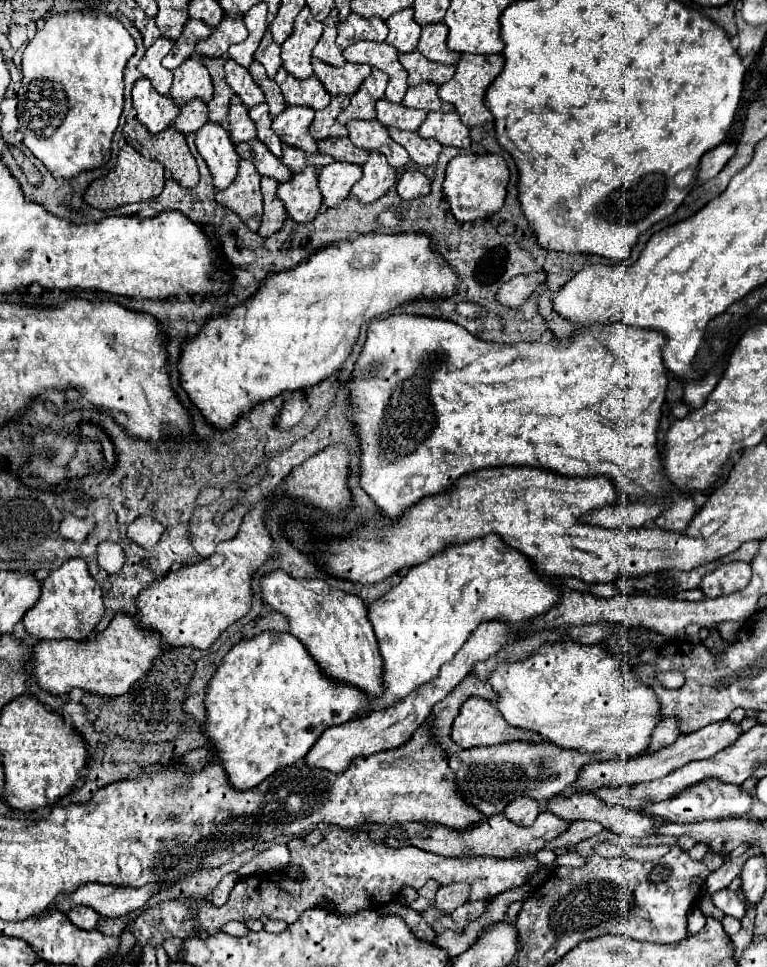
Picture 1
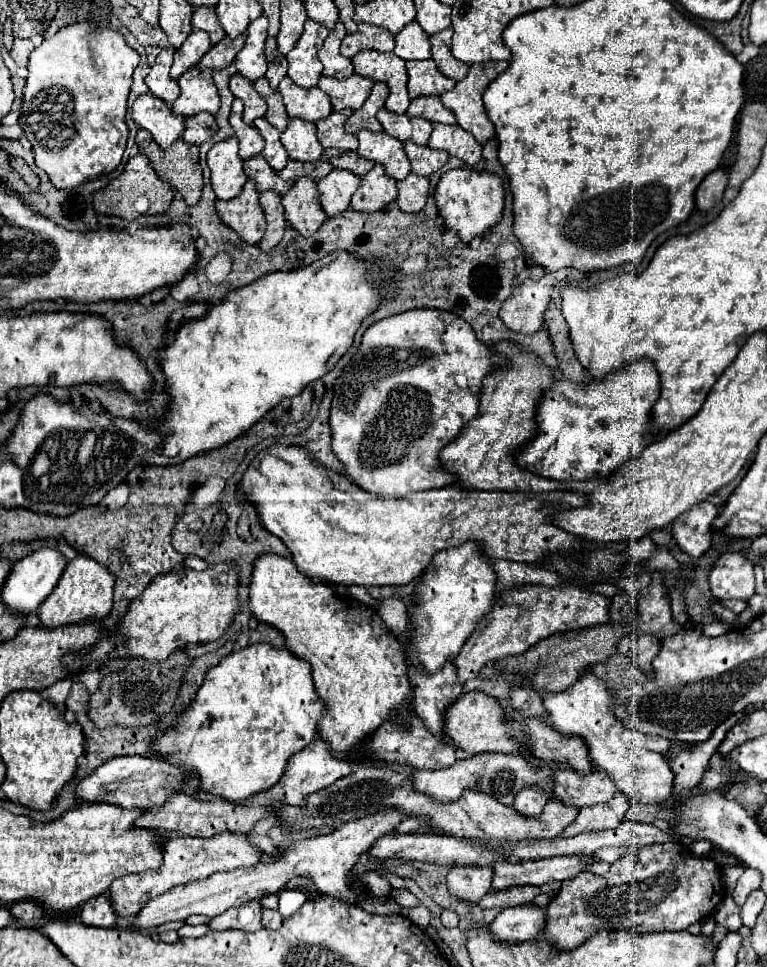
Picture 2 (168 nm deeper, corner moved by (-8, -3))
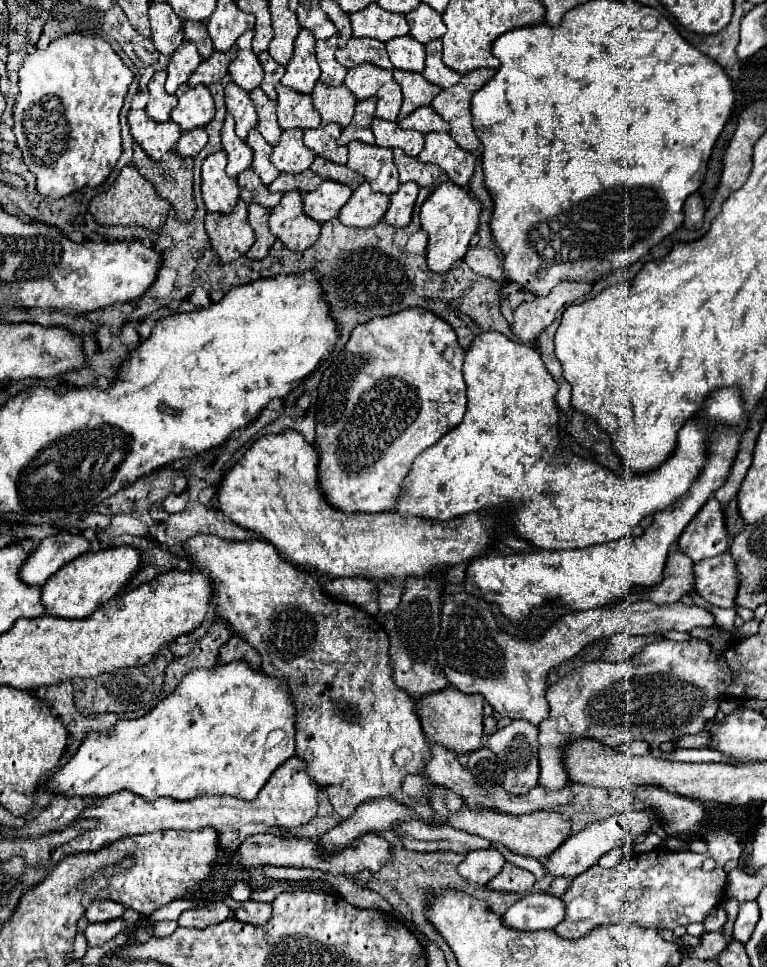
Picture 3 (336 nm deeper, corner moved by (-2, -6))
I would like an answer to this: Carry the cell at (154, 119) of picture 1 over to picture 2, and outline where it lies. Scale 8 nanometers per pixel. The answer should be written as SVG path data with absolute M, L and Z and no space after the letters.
M144 94L132 104L132 118L140 128L152 134L162 150L166 150L174 140L182 138L184 118L174 114L162 100L154 98L152 94Z

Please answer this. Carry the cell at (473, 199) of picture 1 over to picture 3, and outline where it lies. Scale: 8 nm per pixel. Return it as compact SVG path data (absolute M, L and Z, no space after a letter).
M446 181L438 185L432 195L424 201L420 209L420 221L422 229L428 233L428 267L434 273L446 273L454 261L464 259L472 235L478 231L480 223L480 213L482 213L482 203L472 195L472 191L452 185L452 181Z

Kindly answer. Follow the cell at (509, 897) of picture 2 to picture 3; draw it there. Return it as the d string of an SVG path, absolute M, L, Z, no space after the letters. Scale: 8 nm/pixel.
M506 863L502 871L486 885L486 889L504 891L504 893L526 893L532 889L534 883L536 883L536 877L530 871L520 869L512 863Z

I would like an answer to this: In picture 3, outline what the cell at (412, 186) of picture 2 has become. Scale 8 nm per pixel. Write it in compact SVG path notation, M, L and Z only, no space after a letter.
M402 183L398 191L392 195L392 203L384 215L384 219L394 227L406 227L412 217L412 209L416 203L418 185L416 183Z

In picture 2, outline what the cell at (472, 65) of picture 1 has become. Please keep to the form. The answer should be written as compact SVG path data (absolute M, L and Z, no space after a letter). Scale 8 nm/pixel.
M486 62L472 64L464 80L456 82L450 92L440 96L442 104L452 110L458 118L458 126L470 132L480 144L486 144L494 136L494 124L488 122L484 112L482 94L488 84L508 68L508 62Z

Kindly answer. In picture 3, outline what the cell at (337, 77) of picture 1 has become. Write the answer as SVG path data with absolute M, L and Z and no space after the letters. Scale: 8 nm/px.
M318 81L312 91L312 99L314 99L314 107L318 109L318 113L322 117L322 125L334 121L334 123L346 127L352 121L356 97L344 85L330 87L330 85L324 85Z

